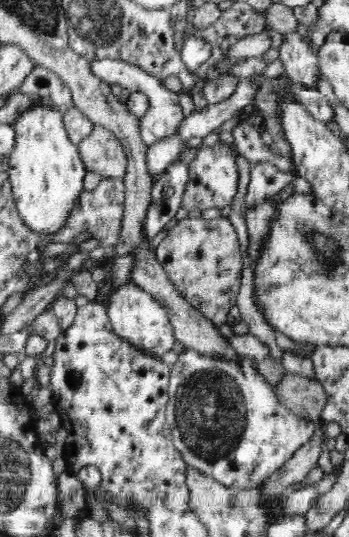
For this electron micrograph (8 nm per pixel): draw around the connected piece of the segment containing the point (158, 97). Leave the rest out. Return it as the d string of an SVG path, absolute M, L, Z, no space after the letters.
M106 58L96 60L92 64L94 74L102 78L107 84L118 84L119 86L130 88L133 92L143 93L148 97L150 102L148 113L139 120L140 134L142 134L142 140L146 145L154 145L154 143L158 143L162 139L168 139L168 137L174 137L180 133L180 127L182 127L186 115L182 111L180 95L178 95L173 83L149 75L148 72L141 68L122 60Z

